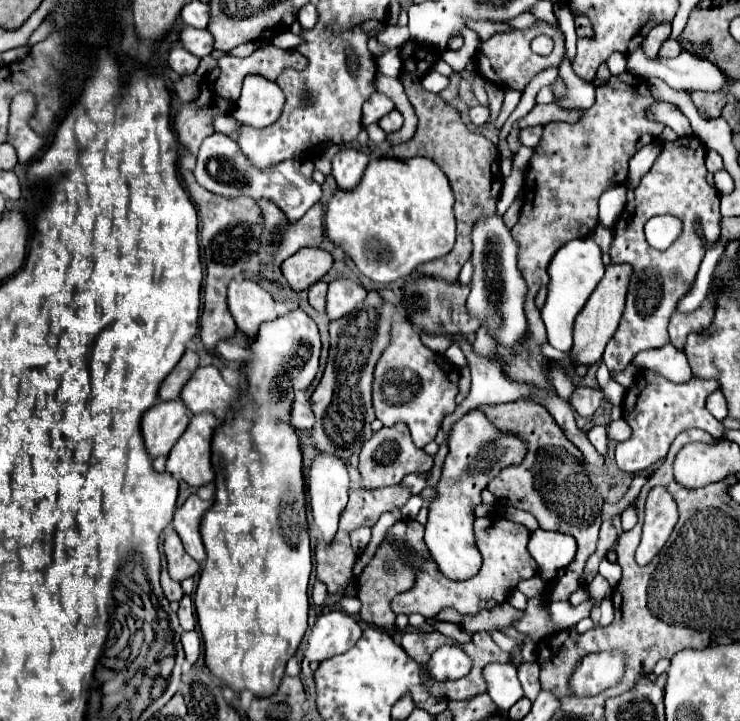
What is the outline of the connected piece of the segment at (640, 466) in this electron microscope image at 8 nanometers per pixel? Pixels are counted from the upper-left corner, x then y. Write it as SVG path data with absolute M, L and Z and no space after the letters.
M645 371L643 375L639 375L637 383L627 389L625 401L623 401L623 417L627 419L629 427L633 429L633 435L619 443L615 449L615 459L617 465L623 471L629 473L639 473L647 467L651 467L655 461L663 459L669 451L669 445L673 443L673 439L687 429L703 429L715 437L723 435L723 427L721 423L705 409L705 399L711 391L715 391L719 387L719 383L715 381L703 381L693 377L687 383L671 383L651 371Z

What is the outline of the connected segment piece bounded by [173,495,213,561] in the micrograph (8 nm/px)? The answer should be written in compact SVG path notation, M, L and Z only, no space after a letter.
M189 495L189 499L175 511L173 517L173 529L179 533L185 551L195 559L205 559L205 547L199 533L199 525L203 519L203 513L213 505L213 501L203 501L199 495Z

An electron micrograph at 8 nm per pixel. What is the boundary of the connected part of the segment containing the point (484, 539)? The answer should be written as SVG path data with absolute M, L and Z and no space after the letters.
M491 511L489 515L475 519L475 541L483 555L483 565L479 573L467 581L449 581L447 577L443 577L435 567L433 557L419 559L417 555L407 555L407 559L411 559L411 563L419 567L415 589L395 595L395 599L391 601L391 609L395 613L405 615L421 613L423 617L431 619L437 617L447 607L455 609L461 615L477 615L483 609L493 609L495 605L501 605L509 597L509 593L517 587L519 581L539 573L537 561L527 551L529 533L531 533L529 529L503 519L497 511Z

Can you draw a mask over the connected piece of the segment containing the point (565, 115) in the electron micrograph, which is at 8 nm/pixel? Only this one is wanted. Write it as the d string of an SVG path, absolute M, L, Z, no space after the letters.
M557 103L549 105L535 105L523 119L519 119L519 127L527 129L531 125L547 125L553 121L567 121L577 123L583 115L583 109L563 109Z

